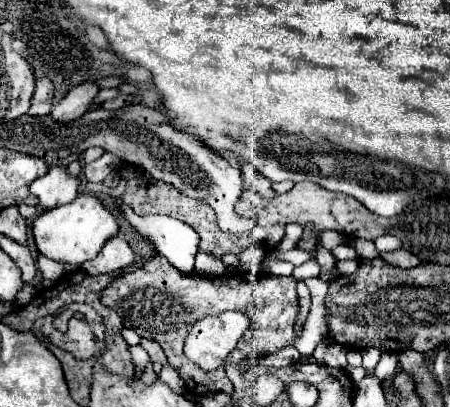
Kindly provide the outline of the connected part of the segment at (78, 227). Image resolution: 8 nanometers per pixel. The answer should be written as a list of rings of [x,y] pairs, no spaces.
[[[80,194],[70,204],[42,212],[32,224],[34,240],[40,254],[68,264],[78,264],[78,266],[86,260],[92,260],[102,250],[104,242],[116,236],[118,230],[120,228],[116,216],[104,206],[104,202],[98,196],[92,194]]]

